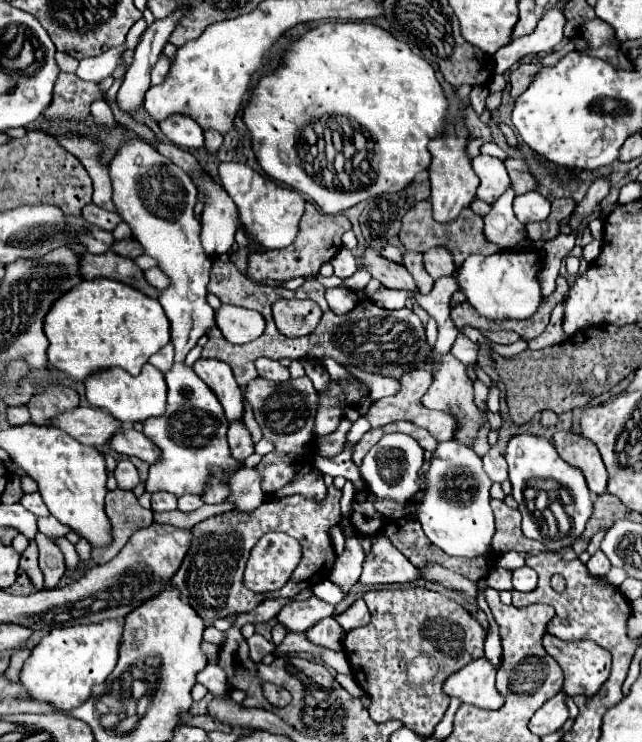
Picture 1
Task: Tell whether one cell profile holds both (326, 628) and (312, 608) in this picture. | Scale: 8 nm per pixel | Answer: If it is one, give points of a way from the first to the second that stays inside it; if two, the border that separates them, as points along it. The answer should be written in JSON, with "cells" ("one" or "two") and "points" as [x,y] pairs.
{"cells":"two","points":[[305,634],[311,627],[313,627],[313,625],[316,625],[321,619],[326,619],[327,617],[334,616]]}

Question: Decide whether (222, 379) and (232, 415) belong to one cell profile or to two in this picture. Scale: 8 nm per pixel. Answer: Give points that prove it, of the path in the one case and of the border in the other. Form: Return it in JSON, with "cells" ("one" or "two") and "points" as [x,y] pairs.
{"cells":"one","points":[[228,396]]}

